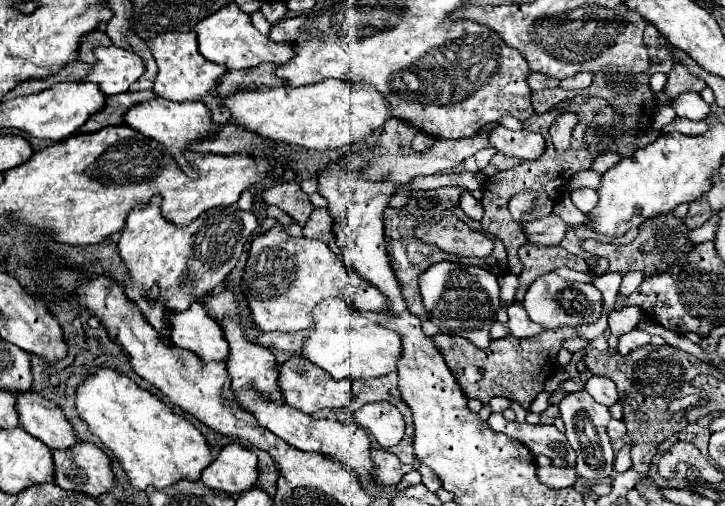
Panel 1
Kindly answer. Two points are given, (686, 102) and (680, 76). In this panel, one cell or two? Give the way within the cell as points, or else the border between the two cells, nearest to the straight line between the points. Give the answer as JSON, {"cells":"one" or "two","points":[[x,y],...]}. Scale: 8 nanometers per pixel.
{"cells":"two","points":[[671,100],[677,97],[677,95],[680,95],[681,93],[686,93],[687,91],[700,92]]}

